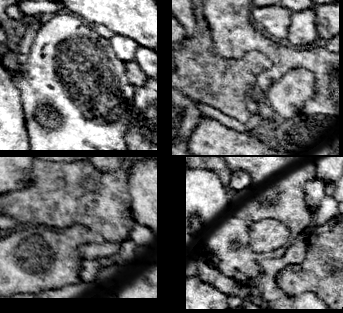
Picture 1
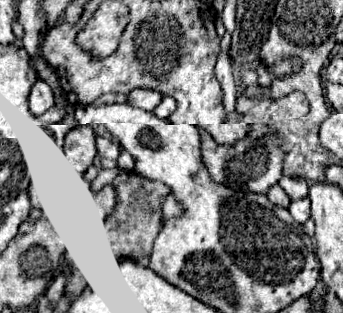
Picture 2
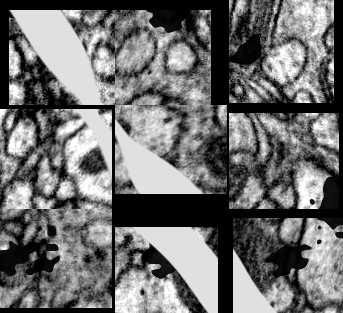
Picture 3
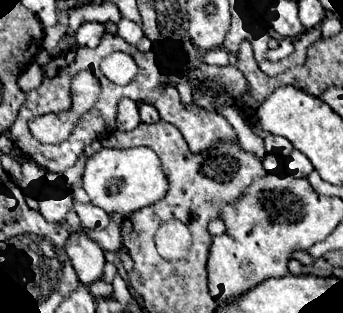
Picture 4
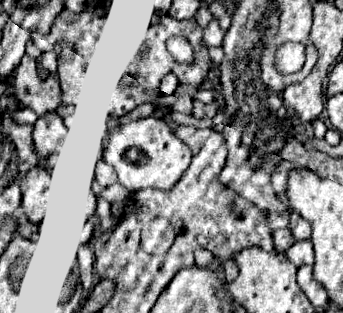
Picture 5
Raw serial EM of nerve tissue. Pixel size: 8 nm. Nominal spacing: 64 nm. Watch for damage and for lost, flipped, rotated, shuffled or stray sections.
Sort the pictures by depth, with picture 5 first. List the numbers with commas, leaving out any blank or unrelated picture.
5, 4, 3, 1, 2

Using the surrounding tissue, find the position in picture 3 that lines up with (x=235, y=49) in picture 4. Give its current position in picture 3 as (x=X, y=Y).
(x=291, y=96)

